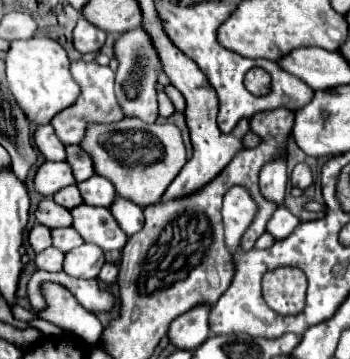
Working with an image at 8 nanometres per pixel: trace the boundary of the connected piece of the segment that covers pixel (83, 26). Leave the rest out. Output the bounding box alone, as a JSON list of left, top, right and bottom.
[74,18,106,52]

